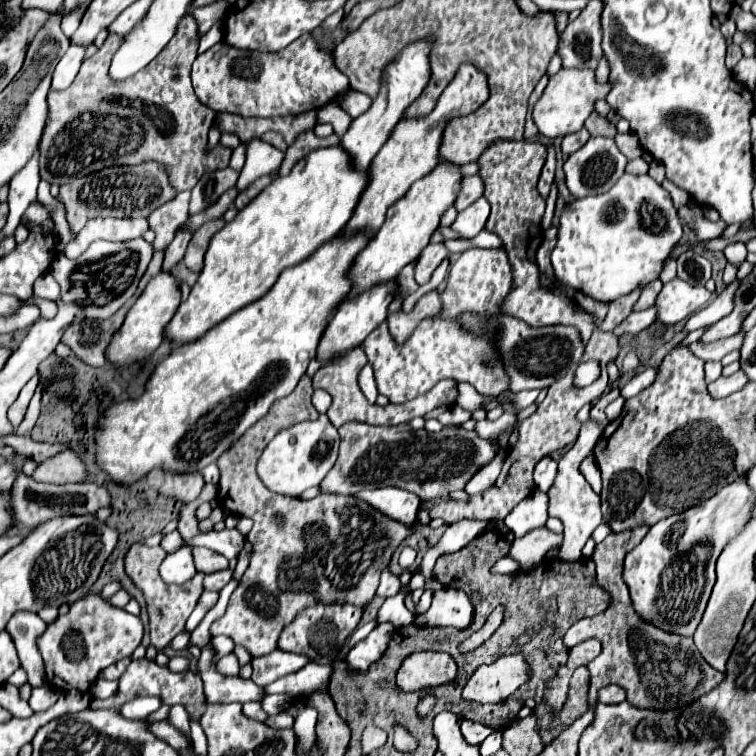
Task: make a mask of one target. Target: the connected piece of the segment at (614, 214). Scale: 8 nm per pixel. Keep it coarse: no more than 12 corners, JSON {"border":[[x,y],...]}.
{"border":[[648,174],[560,214],[552,268],[612,302],[660,276],[682,238]]}

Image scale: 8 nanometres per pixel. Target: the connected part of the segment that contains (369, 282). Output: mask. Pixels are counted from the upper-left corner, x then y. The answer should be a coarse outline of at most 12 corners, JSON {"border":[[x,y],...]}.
{"border":[[440,162],[388,208],[356,258],[352,294],[392,280],[430,244],[462,172]]}

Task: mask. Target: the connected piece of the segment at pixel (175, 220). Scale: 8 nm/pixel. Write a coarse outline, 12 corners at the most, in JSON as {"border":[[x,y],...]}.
{"border":[[190,192],[174,200],[148,216],[156,232],[154,252],[164,252],[178,226],[188,220]]}

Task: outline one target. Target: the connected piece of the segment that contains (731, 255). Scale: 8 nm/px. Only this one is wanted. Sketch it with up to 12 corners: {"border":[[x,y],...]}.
{"border":[[732,244],[724,250],[728,262],[738,270],[746,260],[746,246]]}

